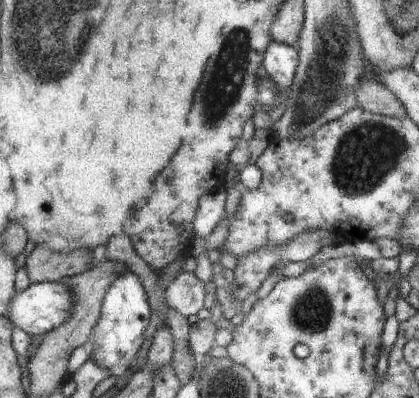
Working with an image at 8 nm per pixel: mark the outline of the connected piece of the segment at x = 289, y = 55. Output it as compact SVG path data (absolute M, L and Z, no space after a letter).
M270 42L262 64L263 74L269 75L275 82L275 92L288 92L292 88L294 75L299 61L296 46L288 46L279 42Z

